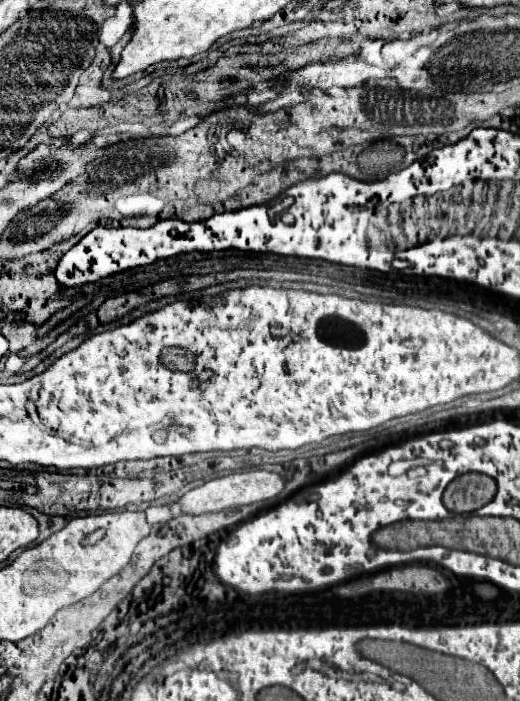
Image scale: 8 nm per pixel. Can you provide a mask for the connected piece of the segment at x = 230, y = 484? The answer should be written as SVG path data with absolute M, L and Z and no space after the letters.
M245 468L226 472L216 477L210 475L210 480L202 483L200 487L188 491L178 503L182 505L182 513L200 515L200 513L214 513L214 511L222 511L222 509L242 507L242 505L250 505L250 503L256 503L256 501L268 501L268 499L274 499L276 495L280 495L282 489L284 489L284 479L278 473Z

